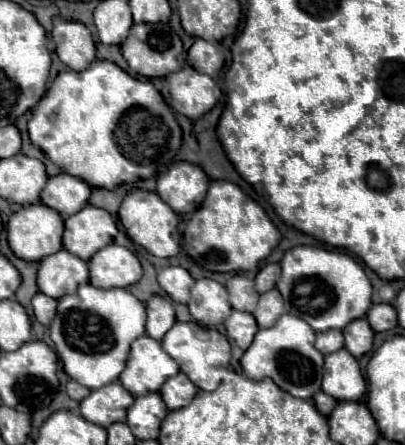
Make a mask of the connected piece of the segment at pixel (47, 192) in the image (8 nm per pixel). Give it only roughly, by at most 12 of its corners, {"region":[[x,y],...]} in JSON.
{"region":[[66,172],[52,176],[42,202],[62,218],[88,204],[90,186]]}

